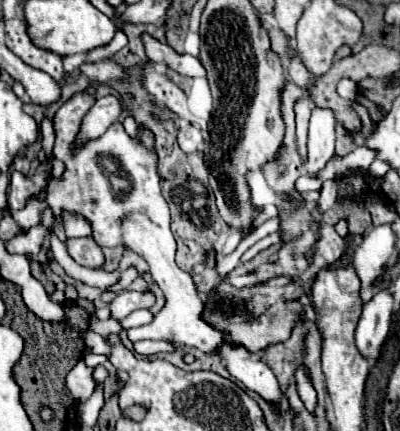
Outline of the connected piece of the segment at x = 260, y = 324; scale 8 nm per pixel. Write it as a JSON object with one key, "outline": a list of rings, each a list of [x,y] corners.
{"outline":[[[221,282],[209,296],[203,298],[205,306],[201,318],[219,330],[227,344],[243,346],[249,352],[259,352],[273,344],[279,344],[291,336],[291,328],[297,322],[297,314],[301,312],[299,304],[301,288],[299,284],[285,286],[255,286],[255,288],[235,288],[227,282]]]}

